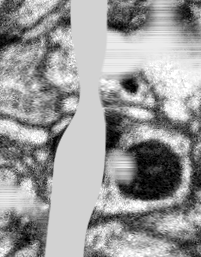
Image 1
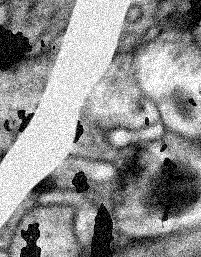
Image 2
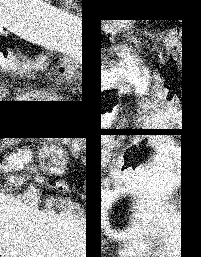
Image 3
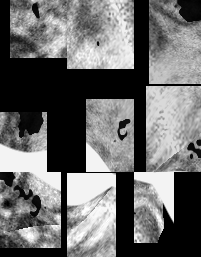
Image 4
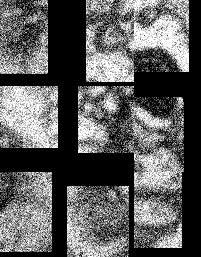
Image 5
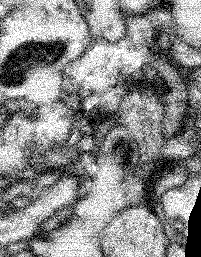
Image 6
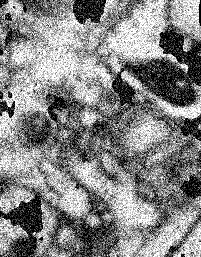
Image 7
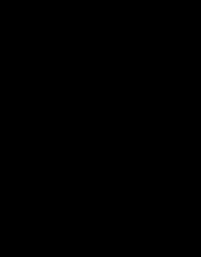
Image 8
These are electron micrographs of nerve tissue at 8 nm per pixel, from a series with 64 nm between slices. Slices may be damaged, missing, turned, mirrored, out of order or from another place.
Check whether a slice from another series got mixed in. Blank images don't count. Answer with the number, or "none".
4

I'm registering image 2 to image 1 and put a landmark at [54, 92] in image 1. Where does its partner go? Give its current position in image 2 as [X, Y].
[105, 126]

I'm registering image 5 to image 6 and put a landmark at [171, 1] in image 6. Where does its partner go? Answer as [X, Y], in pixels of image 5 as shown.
[10, 0]

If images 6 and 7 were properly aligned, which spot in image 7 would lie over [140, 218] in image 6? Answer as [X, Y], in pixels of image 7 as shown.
[15, 197]

